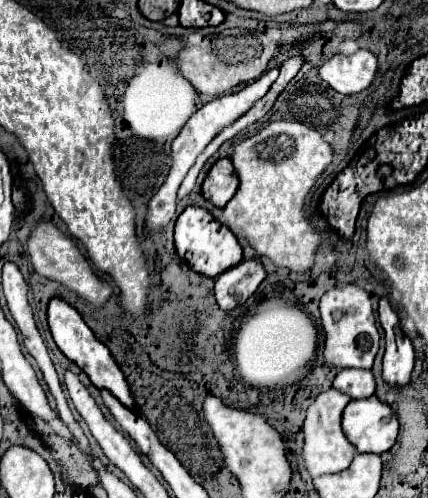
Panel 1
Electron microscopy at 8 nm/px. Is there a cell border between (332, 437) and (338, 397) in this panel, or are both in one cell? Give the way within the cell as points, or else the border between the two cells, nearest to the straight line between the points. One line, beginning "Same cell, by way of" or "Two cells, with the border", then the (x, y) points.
Same cell, by way of (337, 430)

